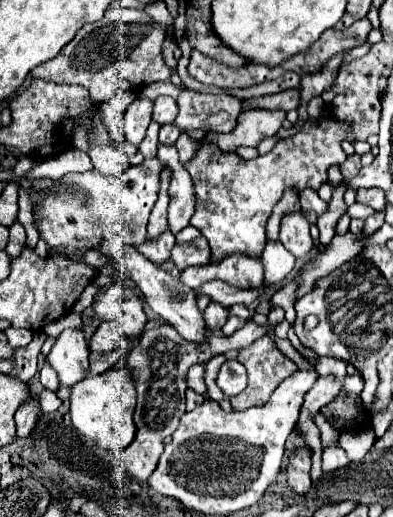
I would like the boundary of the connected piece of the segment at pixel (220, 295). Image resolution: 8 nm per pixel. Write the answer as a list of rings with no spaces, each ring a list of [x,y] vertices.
[[[209,280],[203,286],[195,288],[197,296],[209,296],[213,302],[221,304],[223,308],[231,308],[233,304],[251,304],[255,302],[261,294],[263,288],[257,290],[233,290],[231,286],[225,286],[221,280]]]

